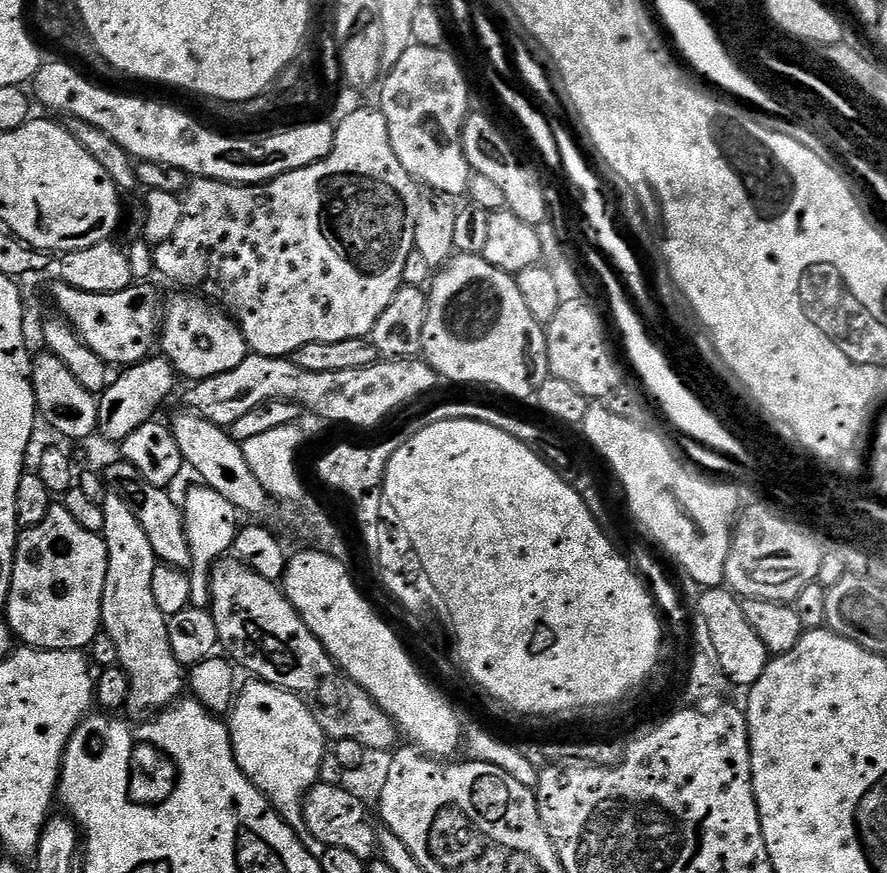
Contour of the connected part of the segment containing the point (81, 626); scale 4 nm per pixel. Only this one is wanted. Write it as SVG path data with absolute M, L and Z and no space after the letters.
M53 503L52 509L42 518L42 522L33 528L25 528L19 533L16 542L16 561L12 571L12 585L8 595L8 606L6 609L6 623L12 630L13 637L21 645L29 648L45 648L46 650L74 650L75 652L87 649L95 641L97 635L102 632L102 598L104 597L104 587L106 586L106 570L108 569L108 547L103 535L99 532L86 530L86 526L78 526L70 510L66 510L63 503Z

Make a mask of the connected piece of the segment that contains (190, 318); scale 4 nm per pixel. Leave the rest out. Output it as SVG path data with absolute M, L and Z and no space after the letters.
M186 292L174 294L176 295L169 301L167 299L164 304L162 327L158 332L158 348L181 377L186 376L192 382L204 380L224 373L226 370L232 370L238 366L239 362L245 360L250 352L245 336L242 335L239 325L223 309L196 294Z

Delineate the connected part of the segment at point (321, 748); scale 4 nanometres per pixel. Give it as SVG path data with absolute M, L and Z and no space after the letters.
M249 679L249 684L239 689L238 695L227 717L228 733L232 739L234 758L248 779L259 792L268 797L285 822L295 832L307 833L308 827L304 821L304 798L308 791L317 784L320 779L320 767L324 761L326 751L326 733L321 726L317 713L312 713L307 708L305 701L294 692L287 692L285 688L279 688L273 684L267 684L265 680Z

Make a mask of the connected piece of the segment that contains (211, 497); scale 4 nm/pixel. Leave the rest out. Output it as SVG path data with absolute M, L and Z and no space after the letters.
M197 484L190 489L183 502L184 531L187 536L188 546L191 552L191 567L189 576L191 602L190 606L196 608L200 602L200 592L204 598L211 597L211 568L217 560L227 555L233 546L234 538L240 529L240 513L218 491L209 485Z

